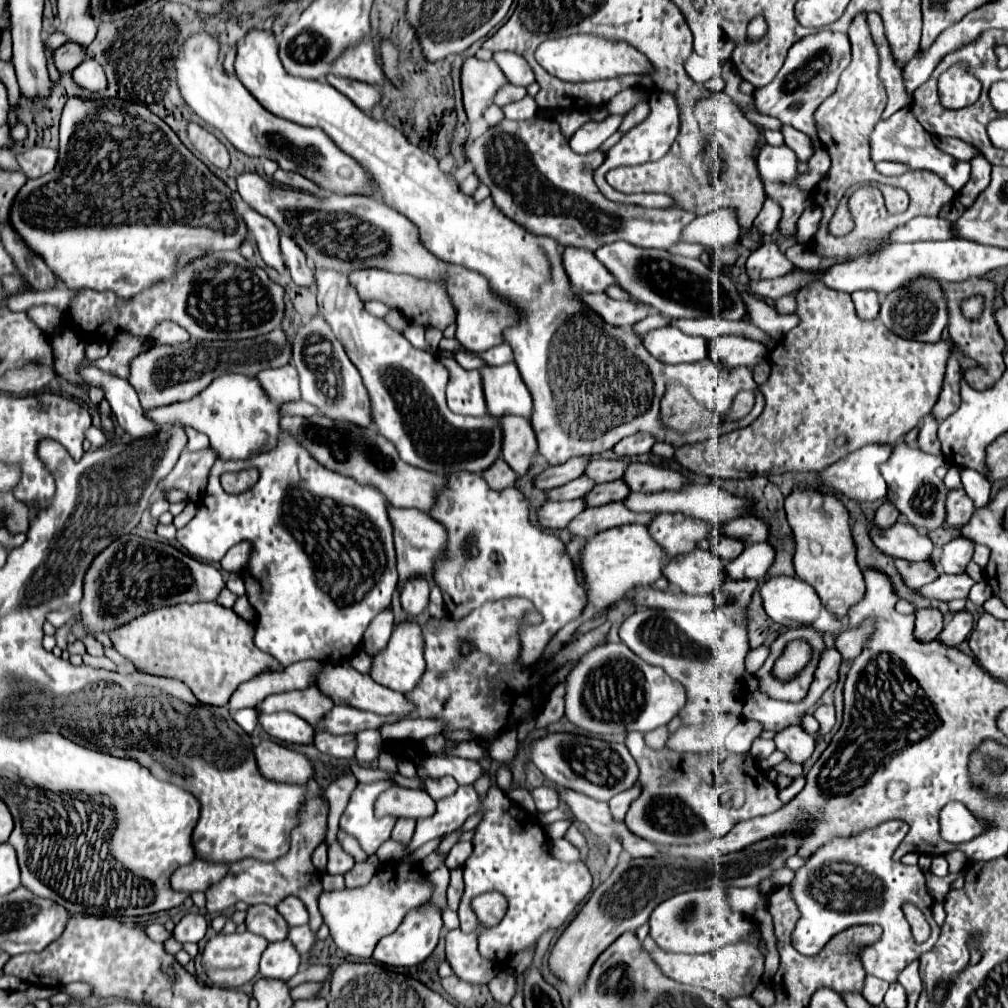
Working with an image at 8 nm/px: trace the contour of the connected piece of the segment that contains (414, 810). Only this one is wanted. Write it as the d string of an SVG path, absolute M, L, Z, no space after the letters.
M393 787L379 795L377 799L377 815L395 815L395 817L413 817L425 819L433 817L435 801L423 789L407 789Z

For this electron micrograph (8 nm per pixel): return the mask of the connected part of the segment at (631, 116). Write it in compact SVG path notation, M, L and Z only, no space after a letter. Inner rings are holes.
M643 99L637 107L633 107L627 115L625 115L625 121L623 121L623 125L619 127L621 131L629 131L629 129L633 129L635 125L639 125L639 123L643 123L645 119L647 119L647 115L649 115L649 111L651 111L651 107L649 107L649 101L647 99Z

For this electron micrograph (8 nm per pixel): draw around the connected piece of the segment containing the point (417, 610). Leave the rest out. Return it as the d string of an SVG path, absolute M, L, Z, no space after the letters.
M413 579L405 585L401 593L401 607L409 615L409 619L415 619L429 607L429 581L427 579Z

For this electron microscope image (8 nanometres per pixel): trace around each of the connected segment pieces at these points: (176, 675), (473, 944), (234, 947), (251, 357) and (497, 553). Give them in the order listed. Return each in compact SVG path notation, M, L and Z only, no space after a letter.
M181 603L151 609L111 629L107 635L113 647L129 659L137 671L183 681L201 703L223 707L241 683L267 671L285 669L275 657L269 657L269 653L253 645L253 633L253 623L219 603Z
M451 930L446 936L445 953L446 961L453 967L455 975L467 983L489 983L497 975L497 965L493 961L481 959L475 932Z
M217 933L215 937L211 937L201 953L201 965L207 973L207 977L219 985L219 987L229 987L229 989L237 989L245 983L249 983L251 979L255 979L255 975L259 973L259 961L261 961L261 953L265 951L269 943L255 935L255 933L231 933L231 935L223 935Z
M275 329L267 335L259 335L243 341L187 341L181 345L153 345L139 353L129 363L129 383L137 389L143 409L155 409L201 393L215 377L223 373L257 375L271 367L283 367L289 363L291 343L285 331Z
M453 473L447 479L449 489L437 497L437 505L431 509L433 519L449 531L447 559L435 567L435 581L443 591L445 609L449 617L459 621L489 601L507 597L531 601L543 621L519 627L519 663L535 663L551 637L581 617L589 603L585 589L575 579L575 565L565 553L565 543L555 533L531 521L531 501L519 489L493 491L481 473Z

